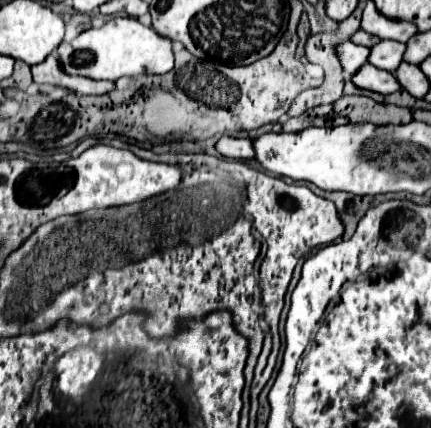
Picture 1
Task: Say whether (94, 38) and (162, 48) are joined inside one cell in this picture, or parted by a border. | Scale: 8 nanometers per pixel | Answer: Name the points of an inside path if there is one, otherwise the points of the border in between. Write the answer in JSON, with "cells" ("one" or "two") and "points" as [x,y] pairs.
{"cells":"one","points":[[128,42]]}

